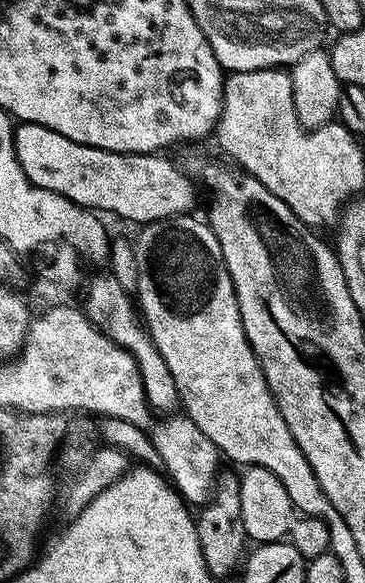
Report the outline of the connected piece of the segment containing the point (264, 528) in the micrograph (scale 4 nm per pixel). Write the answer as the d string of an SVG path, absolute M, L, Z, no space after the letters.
M247 467L239 477L241 519L247 539L254 544L290 541L307 560L329 551L327 528L317 519L296 513L284 484L266 468Z

